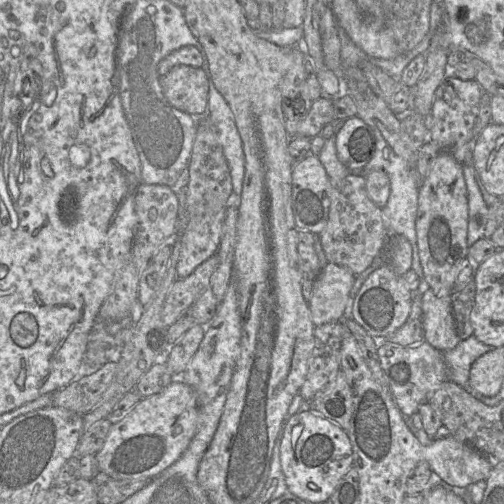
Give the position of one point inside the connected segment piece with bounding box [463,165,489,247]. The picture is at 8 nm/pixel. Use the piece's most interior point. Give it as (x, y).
(477, 208)

